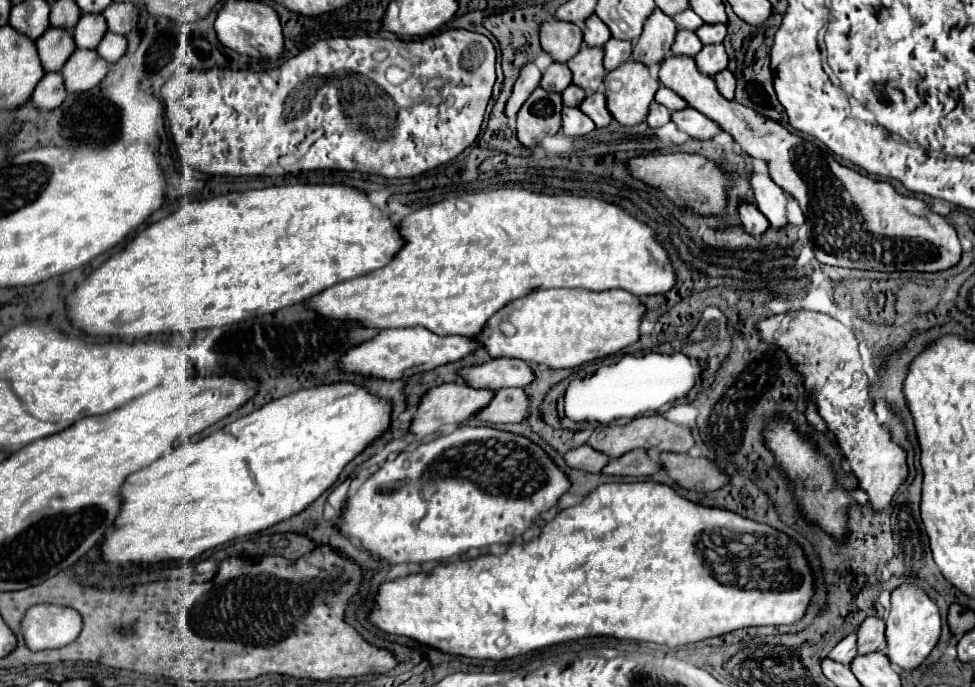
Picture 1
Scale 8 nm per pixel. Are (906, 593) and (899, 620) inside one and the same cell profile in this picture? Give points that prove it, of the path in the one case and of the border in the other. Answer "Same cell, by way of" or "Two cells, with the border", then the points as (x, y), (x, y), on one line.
Same cell, by way of (903, 607)

